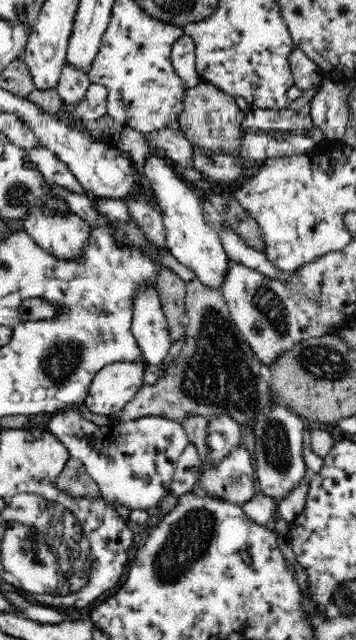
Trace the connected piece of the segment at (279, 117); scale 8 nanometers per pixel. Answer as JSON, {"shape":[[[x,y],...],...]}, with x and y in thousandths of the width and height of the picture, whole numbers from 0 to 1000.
{"shape":[[[809,167],[792,170],[705,169],[685,178],[674,194],[694,209],[699,205],[874,205],[882,197],[865,170],[834,175]]]}

